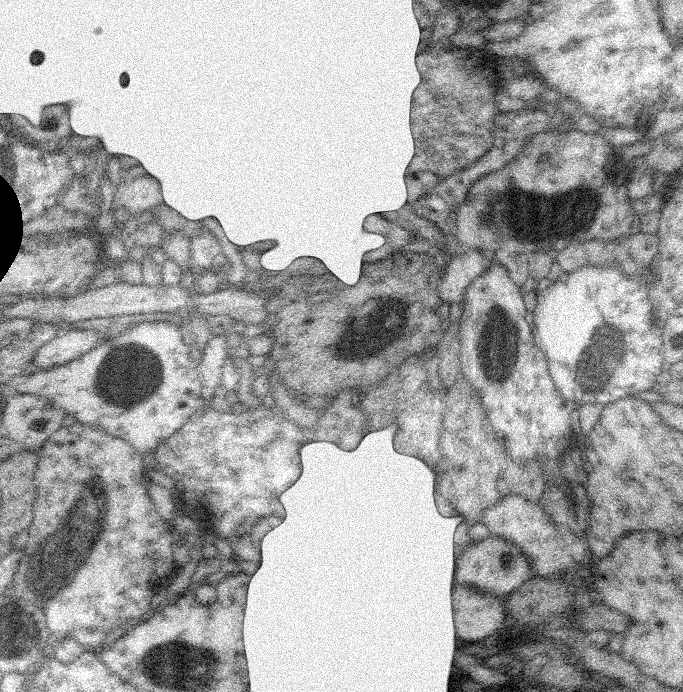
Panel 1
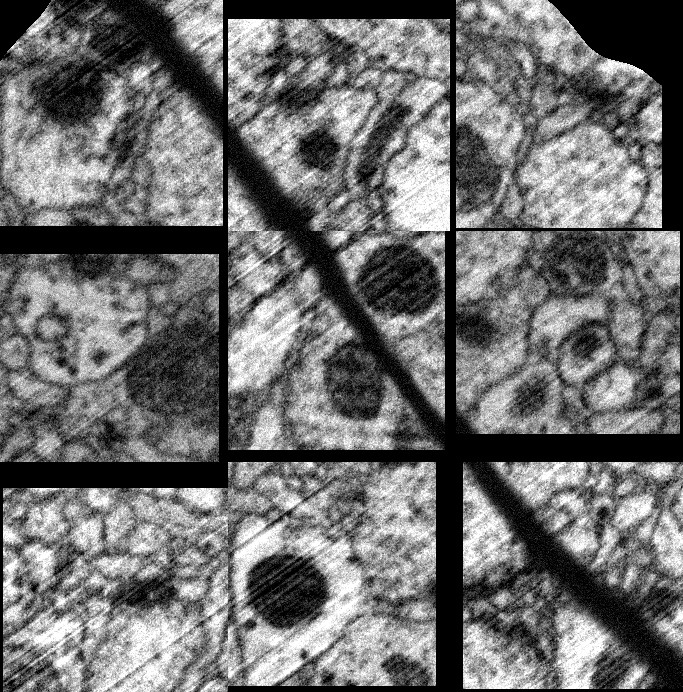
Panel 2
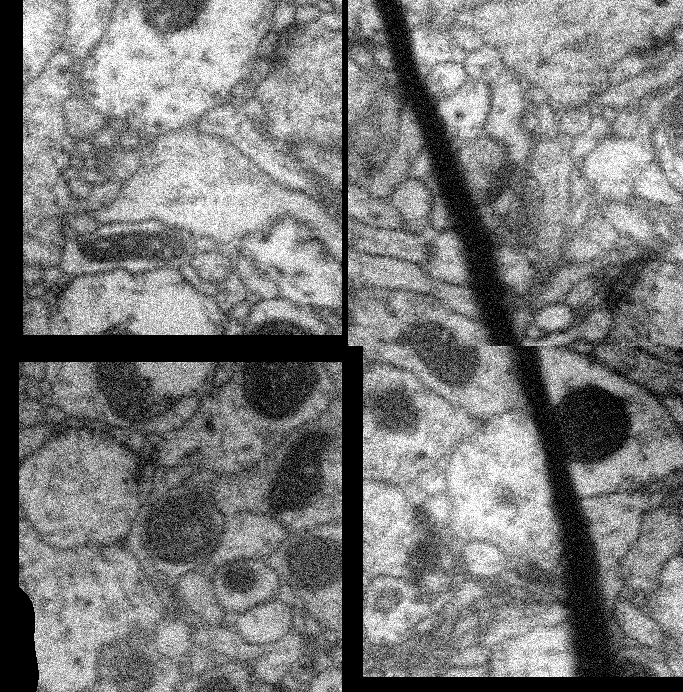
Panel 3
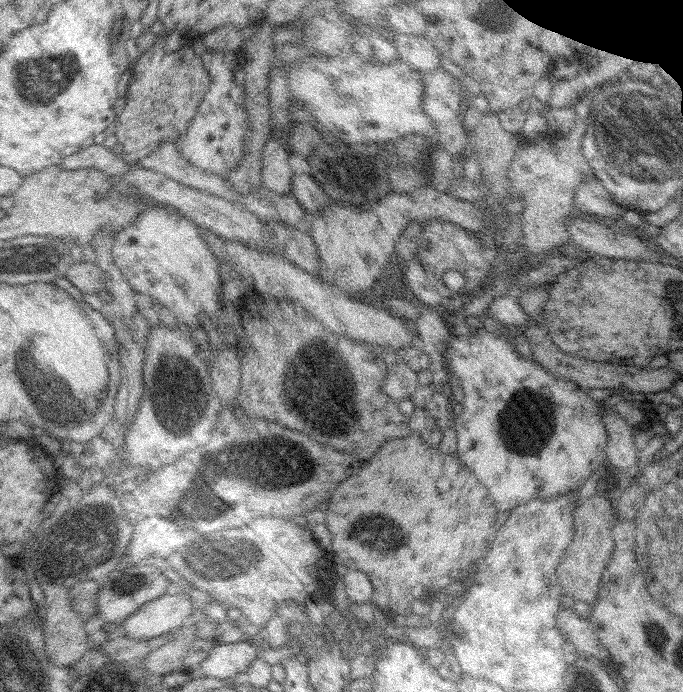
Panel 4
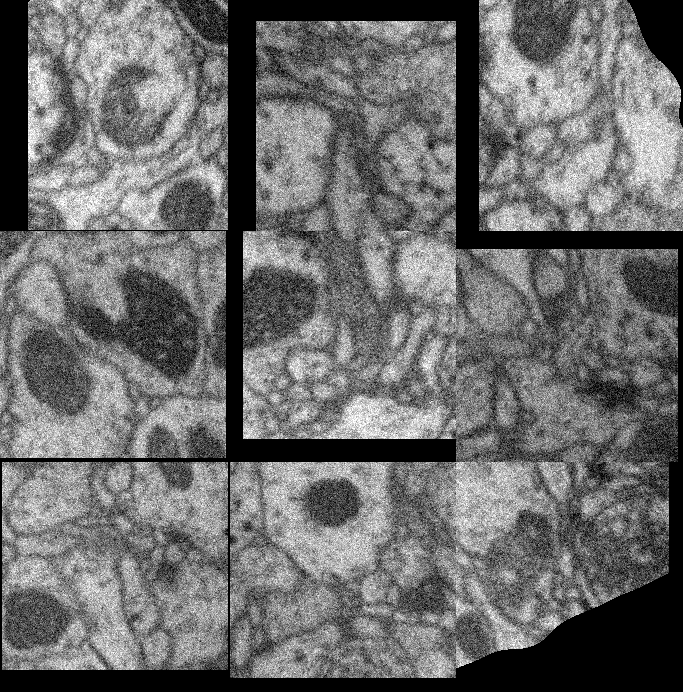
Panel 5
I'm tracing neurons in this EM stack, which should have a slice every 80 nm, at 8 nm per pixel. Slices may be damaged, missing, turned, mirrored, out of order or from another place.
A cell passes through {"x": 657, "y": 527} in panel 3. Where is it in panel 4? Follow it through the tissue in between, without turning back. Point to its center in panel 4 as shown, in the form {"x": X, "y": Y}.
{"x": 592, "y": 546}

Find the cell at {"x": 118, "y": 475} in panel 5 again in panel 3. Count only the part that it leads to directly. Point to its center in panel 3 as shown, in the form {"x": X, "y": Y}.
{"x": 482, "y": 559}

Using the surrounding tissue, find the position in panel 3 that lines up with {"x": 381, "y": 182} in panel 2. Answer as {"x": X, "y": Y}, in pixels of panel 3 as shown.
{"x": 176, "y": 270}

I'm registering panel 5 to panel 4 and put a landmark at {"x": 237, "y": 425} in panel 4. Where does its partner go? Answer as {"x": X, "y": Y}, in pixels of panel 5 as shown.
{"x": 177, "y": 273}

